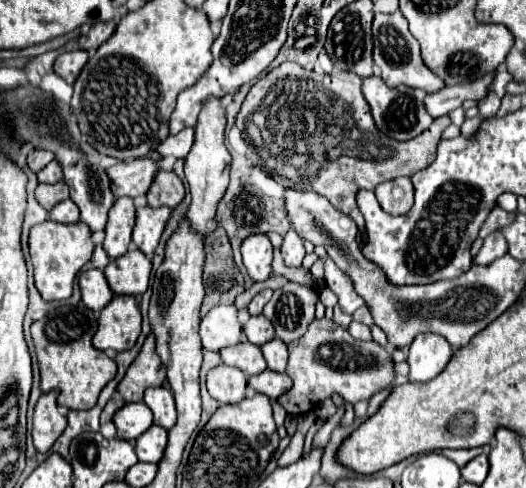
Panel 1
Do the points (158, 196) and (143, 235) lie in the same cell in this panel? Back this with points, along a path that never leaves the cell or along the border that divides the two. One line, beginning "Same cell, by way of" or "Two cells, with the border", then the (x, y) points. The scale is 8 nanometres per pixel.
Two cells, with the border (145, 203), (147, 205), (150, 205), (152, 208), (168, 207), (172, 209)

